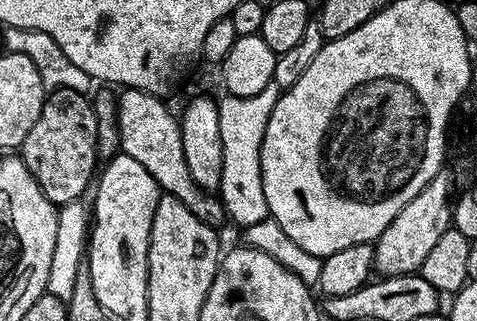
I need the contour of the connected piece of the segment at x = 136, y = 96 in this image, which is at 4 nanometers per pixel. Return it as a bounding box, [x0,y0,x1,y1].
[116,89,226,229]

